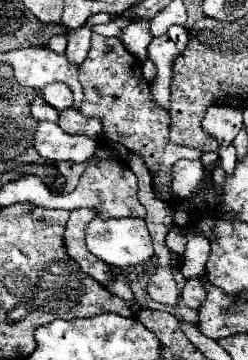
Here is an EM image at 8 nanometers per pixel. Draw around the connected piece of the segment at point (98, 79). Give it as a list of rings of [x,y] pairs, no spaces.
[[[92,34],[92,48],[88,52],[86,62],[82,62],[82,66],[78,68],[78,74],[84,90],[80,112],[88,118],[92,116],[100,118],[108,140],[118,142],[126,146],[130,152],[140,154],[146,168],[150,170],[154,192],[158,192],[158,196],[164,202],[170,202],[170,198],[174,198],[172,194],[174,162],[182,158],[198,160],[202,154],[194,148],[182,148],[168,140],[170,114],[154,104],[148,90],[150,86],[142,76],[142,64],[130,52],[126,52],[126,48],[118,42],[118,38]]]

